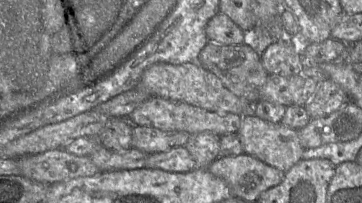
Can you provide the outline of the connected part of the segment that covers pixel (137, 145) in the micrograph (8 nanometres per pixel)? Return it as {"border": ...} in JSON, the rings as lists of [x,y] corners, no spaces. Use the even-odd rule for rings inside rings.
{"border":[[[134,126],[132,148],[149,155],[184,147],[191,134],[184,131],[165,132],[152,127]]]}

